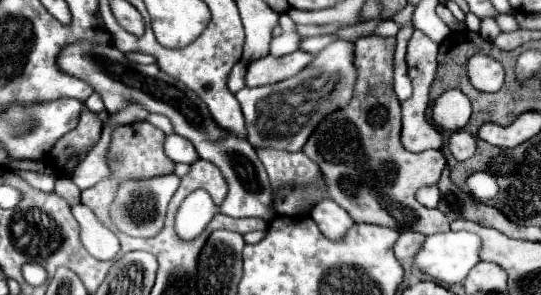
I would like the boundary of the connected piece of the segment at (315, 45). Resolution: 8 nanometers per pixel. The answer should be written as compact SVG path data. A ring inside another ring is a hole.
M322 35L322 37L308 37L308 39L302 39L300 43L300 49L302 51L308 51L308 53L318 53L322 51L324 47L328 47L330 43L334 43L338 37L336 35Z

